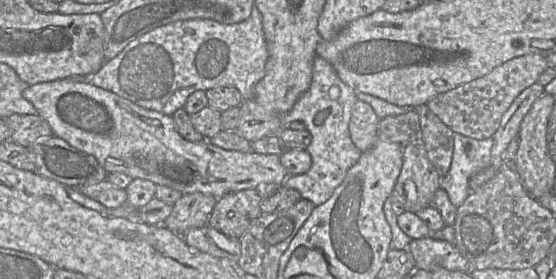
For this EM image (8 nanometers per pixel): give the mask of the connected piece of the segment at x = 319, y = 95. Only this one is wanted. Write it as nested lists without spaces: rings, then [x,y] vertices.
[[[315,56],[312,68],[312,81],[309,89],[302,94],[304,97],[297,106],[303,108],[303,115],[315,112],[313,119],[319,112],[326,111],[328,115],[322,124],[317,125],[310,120],[310,134],[313,137],[309,145],[309,154],[312,164],[310,169],[299,175],[289,175],[282,183],[282,187],[297,190],[301,198],[311,201],[314,206],[325,203],[333,194],[335,189],[343,182],[347,171],[357,163],[361,151],[354,145],[350,136],[349,122],[351,120],[353,106],[357,98],[357,92],[344,83],[332,65],[325,59]]]

